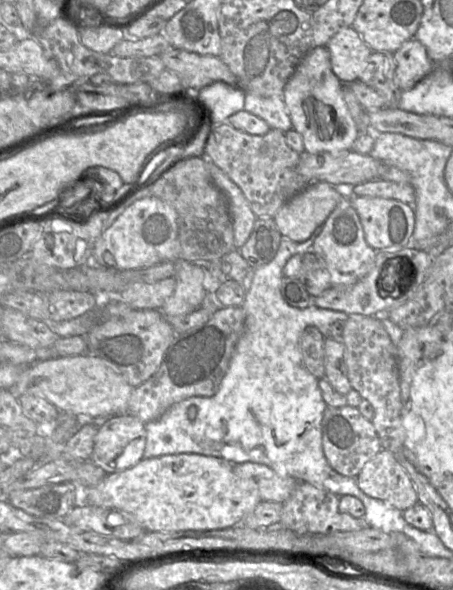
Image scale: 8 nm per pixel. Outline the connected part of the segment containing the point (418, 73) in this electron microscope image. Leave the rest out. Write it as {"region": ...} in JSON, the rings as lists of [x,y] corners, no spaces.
{"region":[[[416,38],[404,42],[394,52],[395,83],[402,90],[410,90],[429,75],[436,64],[429,58],[425,46]]]}

